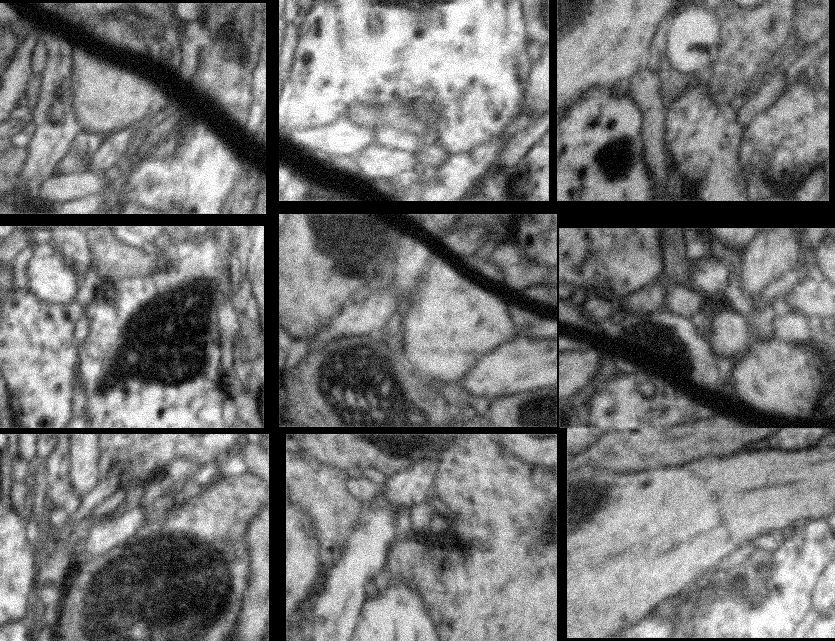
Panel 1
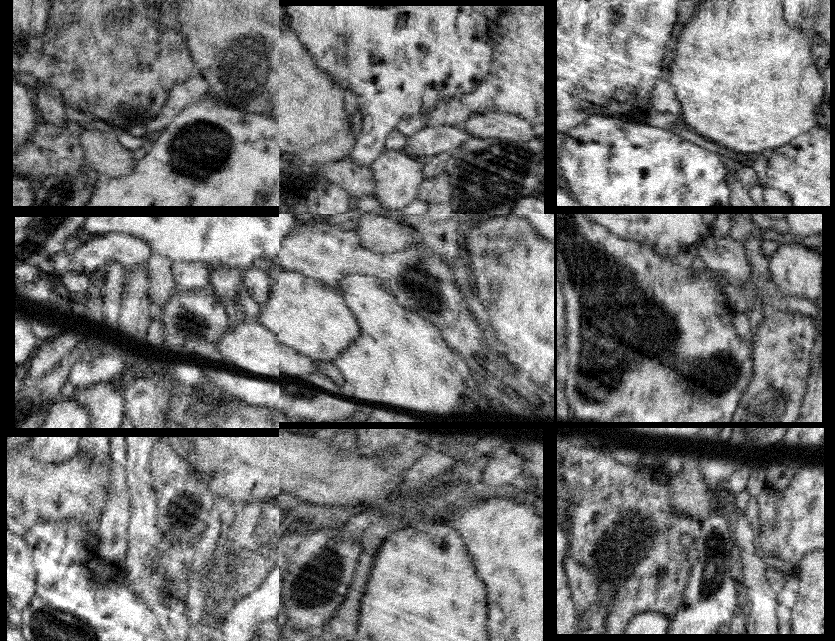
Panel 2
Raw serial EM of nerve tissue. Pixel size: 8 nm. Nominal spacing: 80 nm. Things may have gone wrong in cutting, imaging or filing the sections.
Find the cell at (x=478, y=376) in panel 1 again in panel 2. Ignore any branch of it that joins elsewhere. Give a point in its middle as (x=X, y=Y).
(x=263, y=354)

